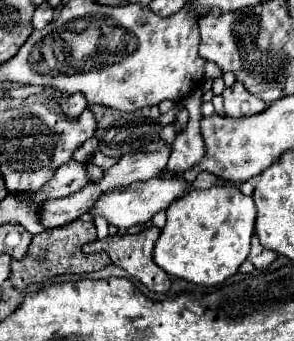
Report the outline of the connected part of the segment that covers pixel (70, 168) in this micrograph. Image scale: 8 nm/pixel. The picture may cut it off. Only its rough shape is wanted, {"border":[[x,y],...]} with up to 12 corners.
{"border":[[71,159],[37,193],[41,199],[73,195],[91,183],[87,165]]}

